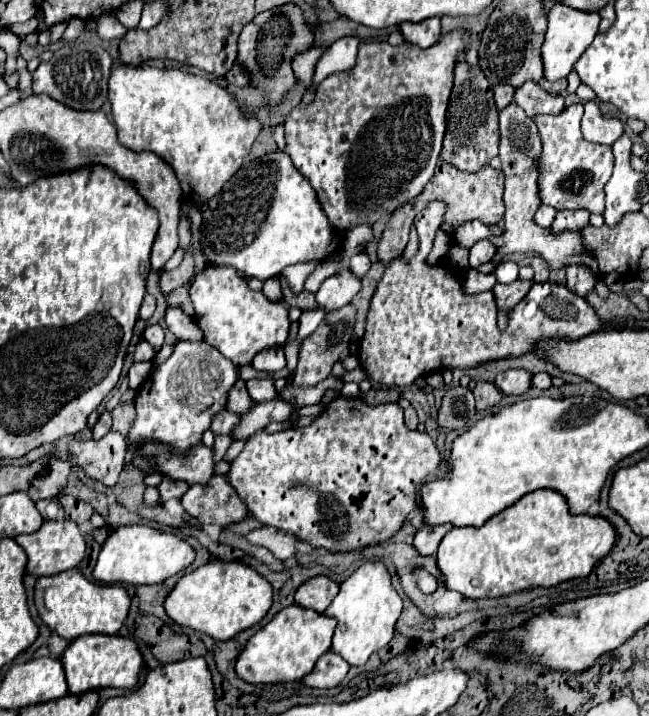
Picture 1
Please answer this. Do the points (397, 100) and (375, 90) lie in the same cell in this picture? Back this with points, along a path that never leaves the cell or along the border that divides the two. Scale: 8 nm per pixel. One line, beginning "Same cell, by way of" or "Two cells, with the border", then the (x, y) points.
Same cell, by way of (384, 94)

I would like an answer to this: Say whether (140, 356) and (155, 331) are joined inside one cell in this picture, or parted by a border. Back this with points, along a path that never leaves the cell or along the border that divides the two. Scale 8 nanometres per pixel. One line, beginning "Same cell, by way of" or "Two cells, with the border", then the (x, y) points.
Two cells, with the border (143, 339), (146, 340), (146, 342), (149, 342), (152, 346), (154, 346), (154, 348), (157, 351)

